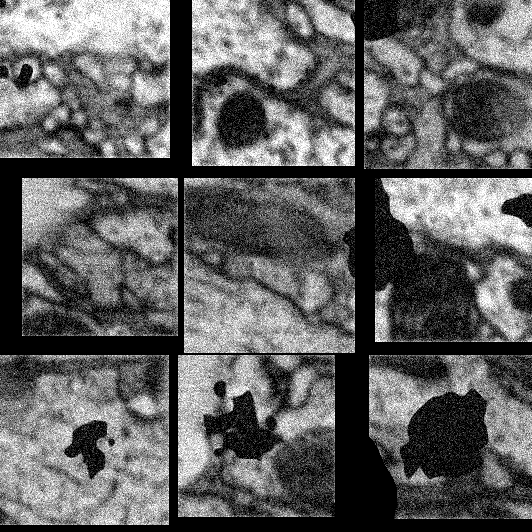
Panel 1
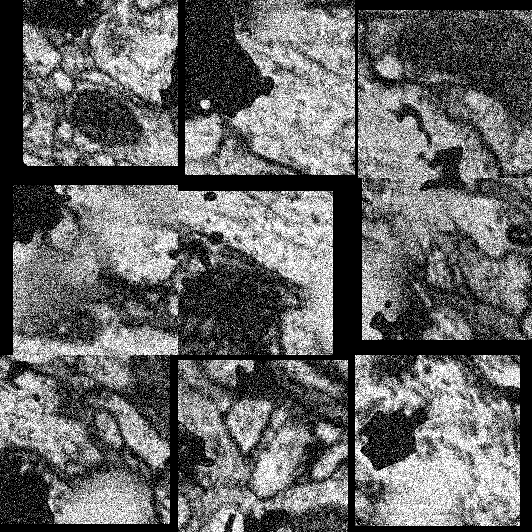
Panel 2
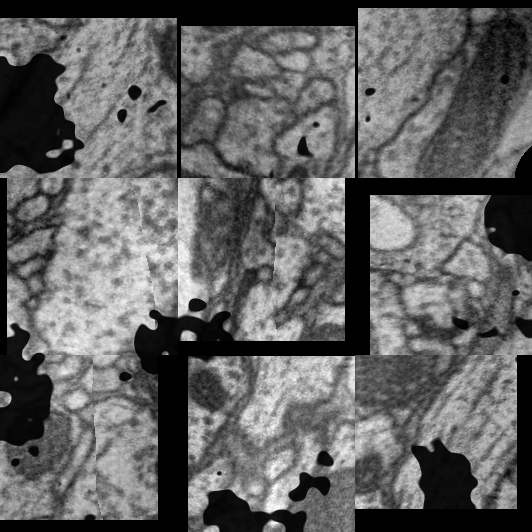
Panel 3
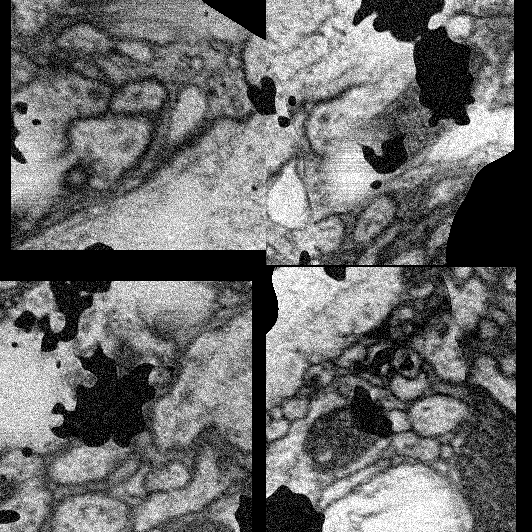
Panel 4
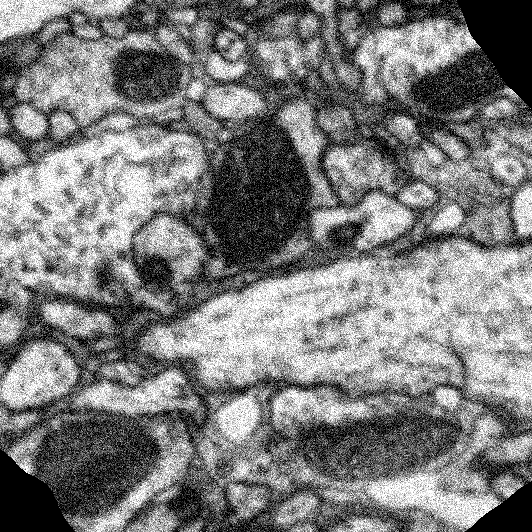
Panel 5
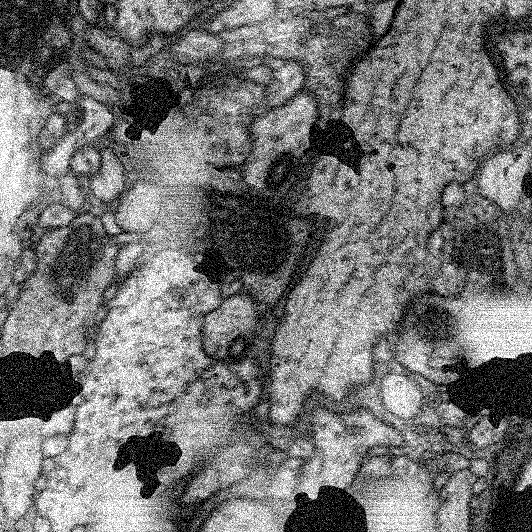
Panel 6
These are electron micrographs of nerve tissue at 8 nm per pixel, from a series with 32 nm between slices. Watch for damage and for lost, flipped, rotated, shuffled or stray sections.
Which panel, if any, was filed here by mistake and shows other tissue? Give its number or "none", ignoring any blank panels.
none

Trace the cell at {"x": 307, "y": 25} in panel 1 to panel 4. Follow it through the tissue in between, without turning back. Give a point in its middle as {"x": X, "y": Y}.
{"x": 175, "y": 475}

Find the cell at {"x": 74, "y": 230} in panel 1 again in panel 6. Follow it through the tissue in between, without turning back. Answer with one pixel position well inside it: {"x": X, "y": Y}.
{"x": 289, "y": 81}

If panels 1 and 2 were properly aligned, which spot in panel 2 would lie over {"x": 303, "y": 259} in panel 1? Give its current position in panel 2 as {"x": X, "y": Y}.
{"x": 527, "y": 112}

